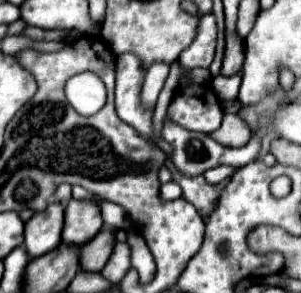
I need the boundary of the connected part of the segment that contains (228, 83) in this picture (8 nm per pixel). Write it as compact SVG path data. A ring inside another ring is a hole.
M240 74L236 76L216 76L212 78L212 88L218 96L218 100L226 102L226 100L236 100L238 98L238 90L240 90Z

